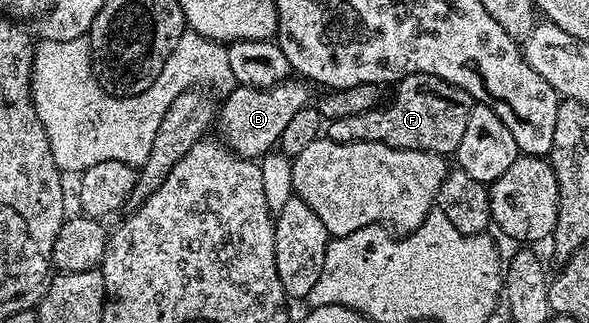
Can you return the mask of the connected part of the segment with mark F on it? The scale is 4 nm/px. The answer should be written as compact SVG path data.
M409 75L394 91L389 104L355 117L328 120L327 137L336 143L385 143L395 149L430 151L446 157L457 152L475 102L466 91L434 75Z

